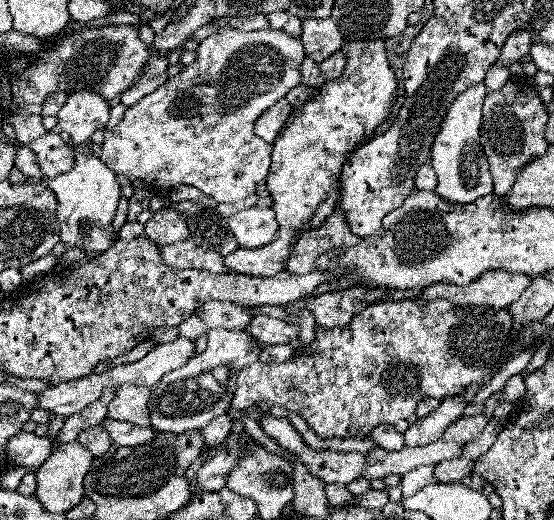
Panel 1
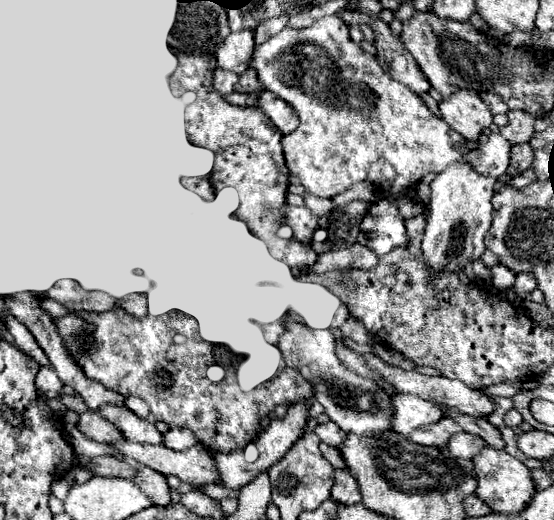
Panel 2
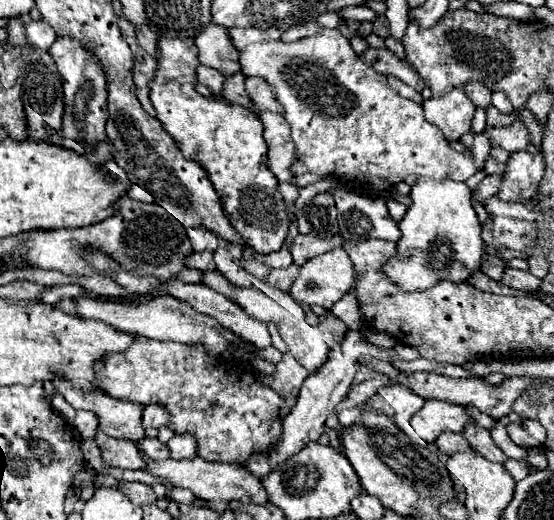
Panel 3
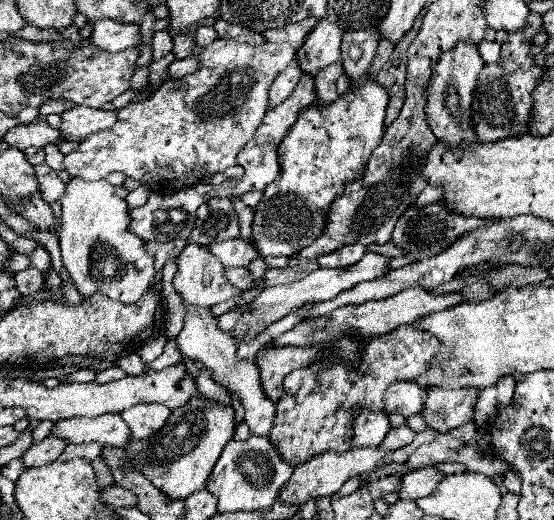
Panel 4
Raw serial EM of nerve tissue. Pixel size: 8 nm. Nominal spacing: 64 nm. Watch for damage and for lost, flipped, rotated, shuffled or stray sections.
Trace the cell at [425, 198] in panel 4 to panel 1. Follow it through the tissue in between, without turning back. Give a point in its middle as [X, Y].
[425, 179]

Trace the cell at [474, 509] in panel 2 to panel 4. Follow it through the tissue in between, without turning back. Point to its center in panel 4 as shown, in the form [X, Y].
[118, 497]

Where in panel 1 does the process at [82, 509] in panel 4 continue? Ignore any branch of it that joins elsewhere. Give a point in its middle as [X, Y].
[59, 481]

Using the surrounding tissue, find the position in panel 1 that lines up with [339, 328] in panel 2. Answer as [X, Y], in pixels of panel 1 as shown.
[204, 325]

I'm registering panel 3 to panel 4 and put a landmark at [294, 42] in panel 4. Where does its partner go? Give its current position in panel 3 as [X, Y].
[248, 49]

